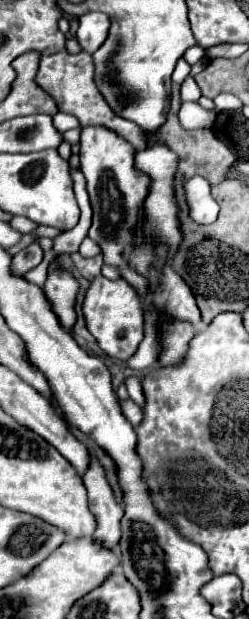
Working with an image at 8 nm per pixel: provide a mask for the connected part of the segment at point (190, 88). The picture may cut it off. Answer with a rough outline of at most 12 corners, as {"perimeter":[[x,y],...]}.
{"perimeter":[[186,78],[180,86],[182,102],[198,100],[200,88],[194,78]]}

